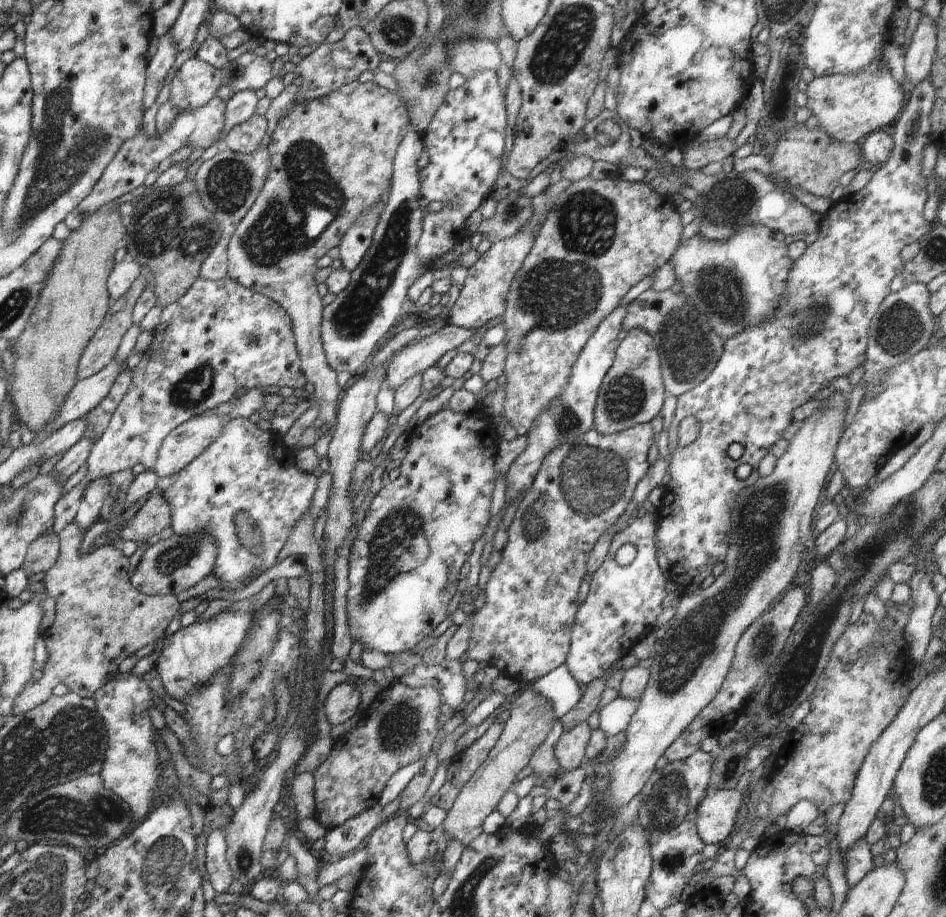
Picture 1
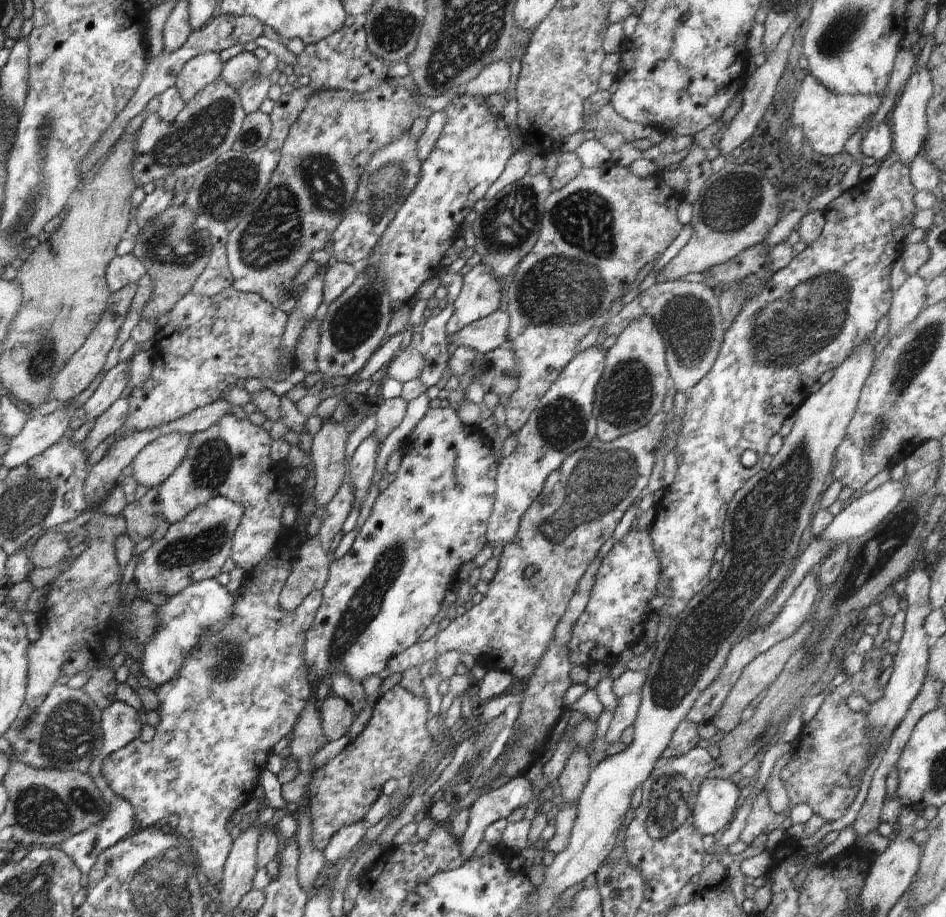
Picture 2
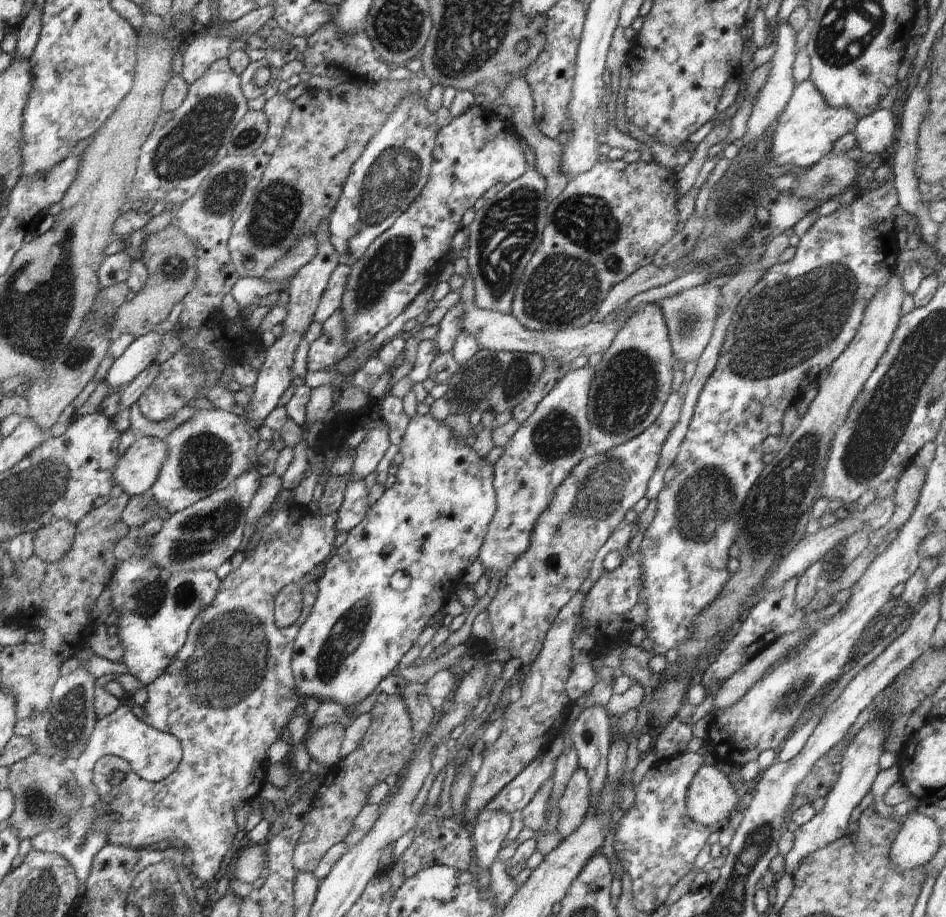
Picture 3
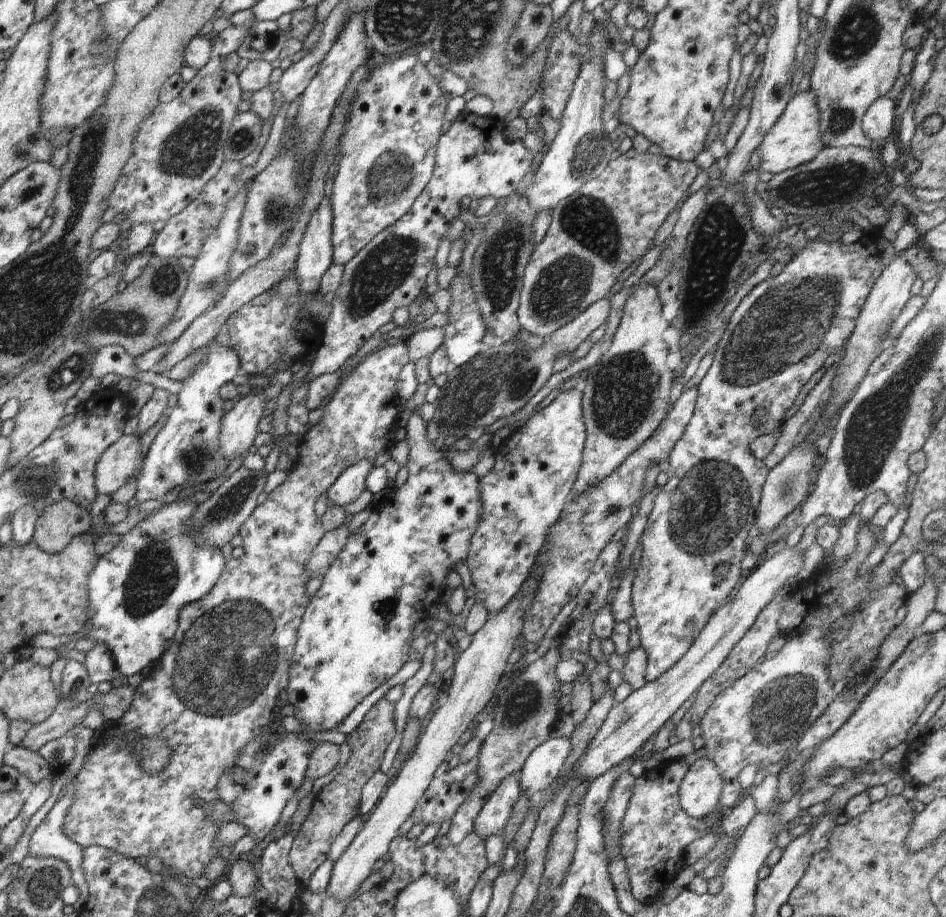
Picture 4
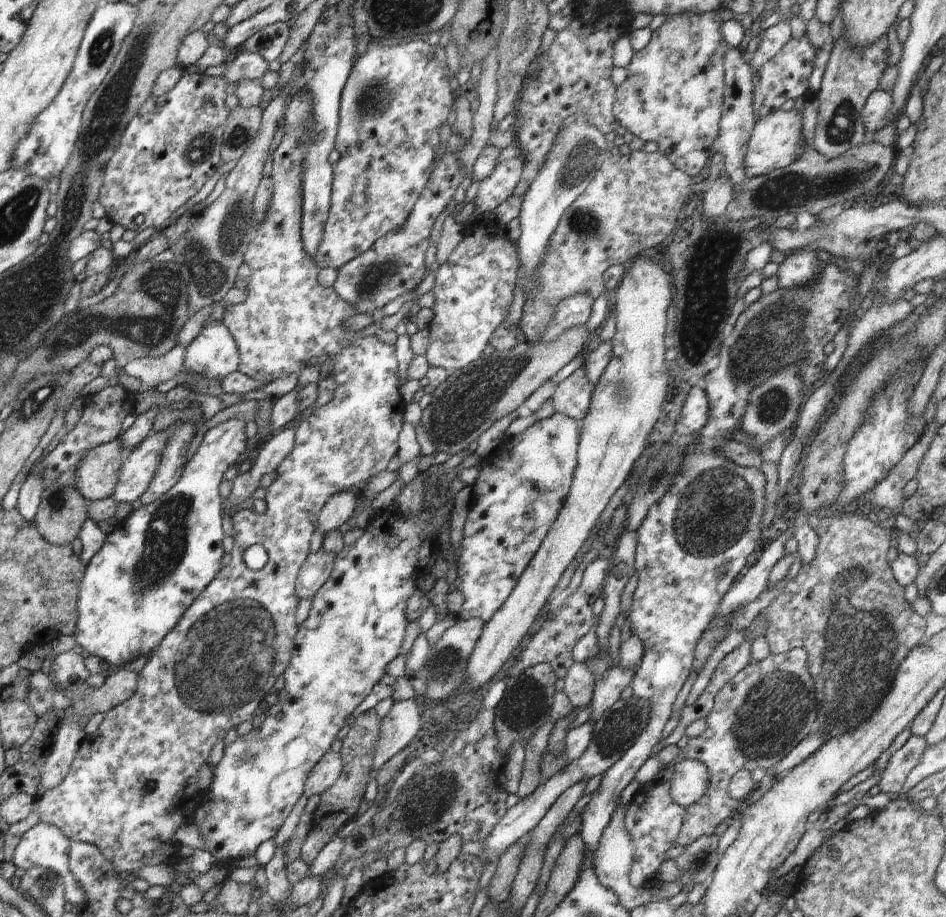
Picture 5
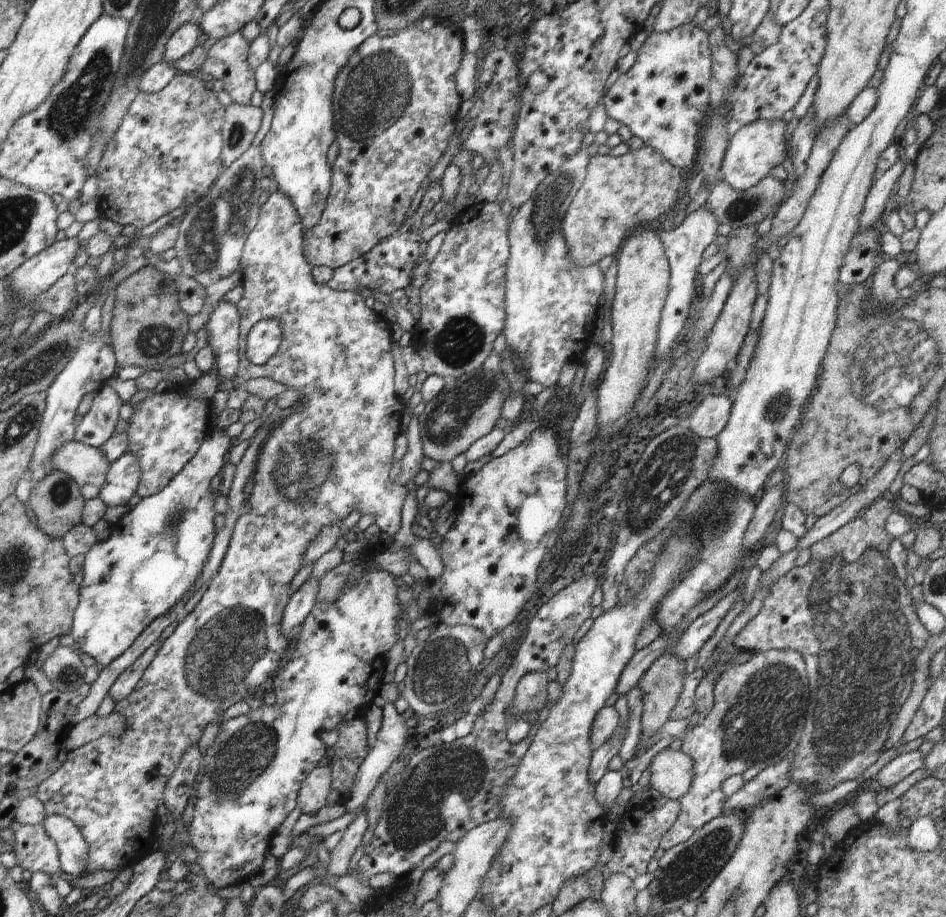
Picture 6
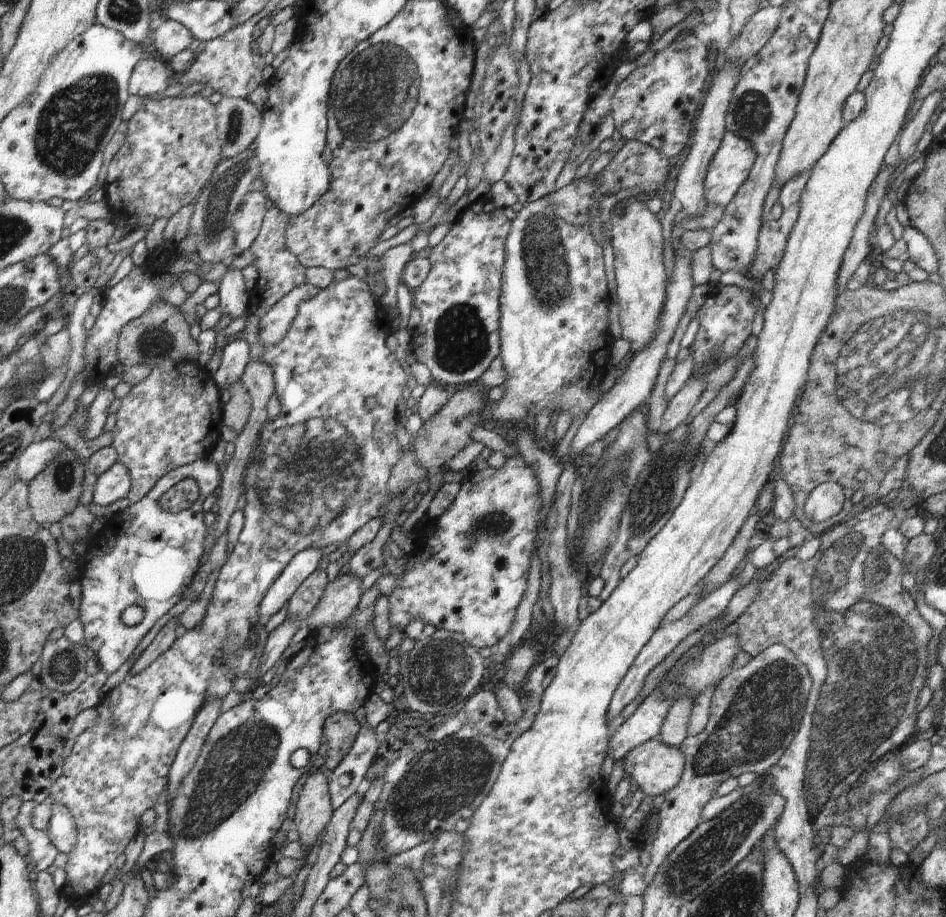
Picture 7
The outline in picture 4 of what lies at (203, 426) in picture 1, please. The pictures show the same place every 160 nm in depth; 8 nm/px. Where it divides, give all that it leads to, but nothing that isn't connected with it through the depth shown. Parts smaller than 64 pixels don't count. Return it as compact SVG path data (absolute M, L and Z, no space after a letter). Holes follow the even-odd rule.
M122 435L104 454L95 466L95 485L99 493L112 494L129 481L138 479L144 466L140 436Z

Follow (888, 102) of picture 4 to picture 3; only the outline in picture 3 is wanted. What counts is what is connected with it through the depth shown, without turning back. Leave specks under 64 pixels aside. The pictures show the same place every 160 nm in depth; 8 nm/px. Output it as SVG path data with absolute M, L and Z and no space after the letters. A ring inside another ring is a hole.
M887 109L878 110L862 117L853 130L856 142L864 152L881 155L892 149L896 122Z

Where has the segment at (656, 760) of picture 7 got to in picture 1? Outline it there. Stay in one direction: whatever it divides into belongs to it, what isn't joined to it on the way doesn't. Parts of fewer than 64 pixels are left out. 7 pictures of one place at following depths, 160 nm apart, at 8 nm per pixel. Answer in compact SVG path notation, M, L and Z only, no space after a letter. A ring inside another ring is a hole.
M717 789L713 795L706 794L696 814L698 836L704 845L728 842L736 831L736 817L742 802L741 792L735 789Z

